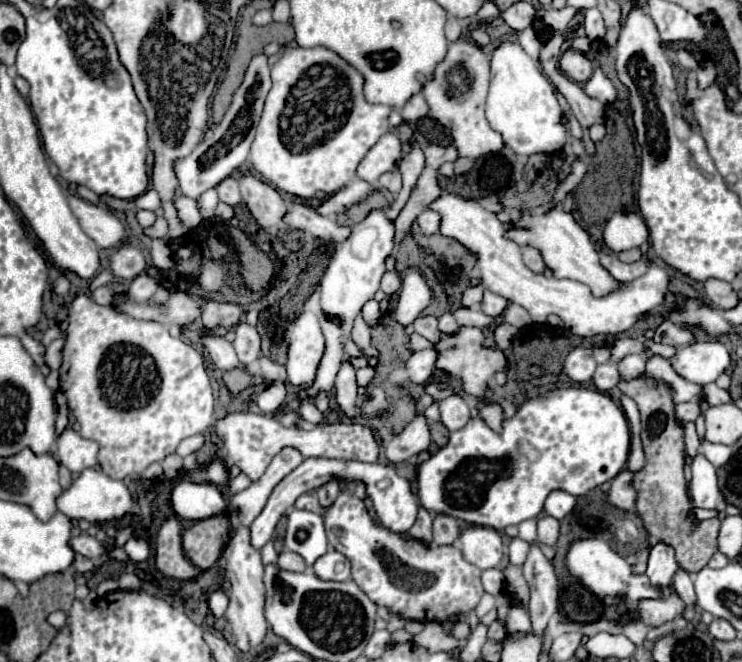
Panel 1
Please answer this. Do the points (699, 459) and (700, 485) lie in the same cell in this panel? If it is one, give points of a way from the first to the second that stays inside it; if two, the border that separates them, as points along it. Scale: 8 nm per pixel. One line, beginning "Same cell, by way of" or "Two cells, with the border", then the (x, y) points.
Same cell, by way of (699, 472)

